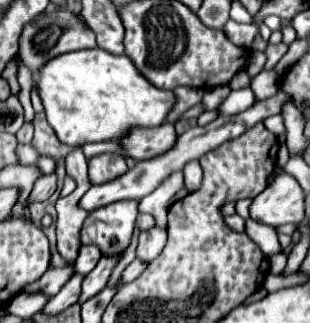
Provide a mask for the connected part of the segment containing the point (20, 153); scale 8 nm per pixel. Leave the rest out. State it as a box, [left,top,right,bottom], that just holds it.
[16,143,40,165]

